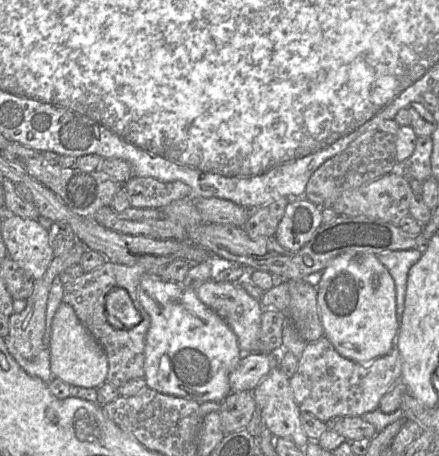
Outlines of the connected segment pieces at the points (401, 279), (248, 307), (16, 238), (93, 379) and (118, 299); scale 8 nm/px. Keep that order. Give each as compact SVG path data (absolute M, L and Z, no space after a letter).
M408 249L389 251L377 256L387 268L395 283L397 315L402 316L404 310L407 278L411 267L421 258L423 250Z
M212 279L200 285L195 293L199 300L216 312L236 334L242 357L258 352L261 320L265 311L259 300L233 282L215 282Z
M12 215L3 219L2 237L8 256L39 280L54 258L48 229L36 220Z
M65 302L59 305L54 316L49 350L51 355L50 369L56 379L71 386L96 389L105 383L108 373L107 355L82 325L73 307Z
M124 288L113 289L107 295L106 317L110 325L119 330L132 329L142 320L141 313Z

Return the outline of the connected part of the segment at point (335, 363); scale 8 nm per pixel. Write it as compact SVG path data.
M324 336L314 343L306 345L298 358L298 366L294 375L289 378L294 400L301 412L309 413L326 422L336 416L359 416L379 408L382 396L401 379L401 356L396 347L388 354L371 363L356 363L341 356L331 342Z

